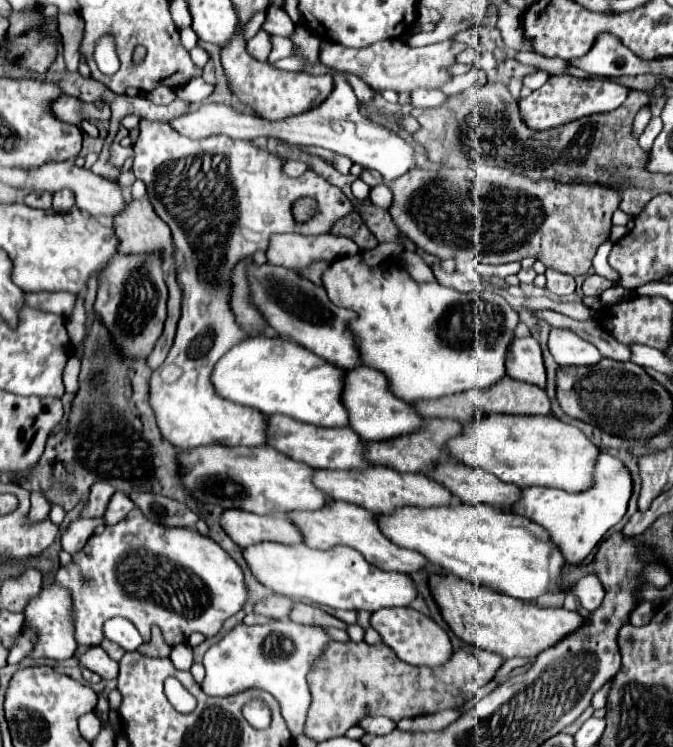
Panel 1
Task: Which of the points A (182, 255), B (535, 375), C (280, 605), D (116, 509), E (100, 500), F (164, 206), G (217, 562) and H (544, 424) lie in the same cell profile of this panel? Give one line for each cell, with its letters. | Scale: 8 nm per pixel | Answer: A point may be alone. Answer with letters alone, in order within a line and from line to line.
A F
B
C
D
E
G
H

